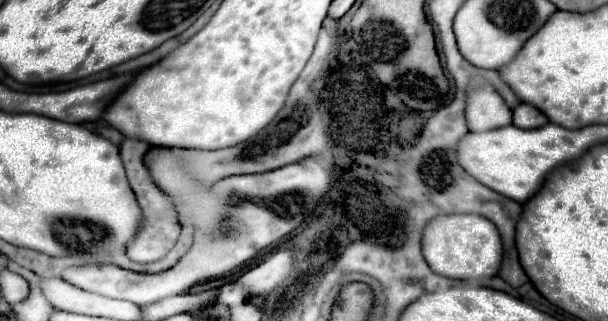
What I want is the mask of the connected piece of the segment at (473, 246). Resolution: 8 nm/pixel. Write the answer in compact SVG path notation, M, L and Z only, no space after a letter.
M441 214L435 216L423 230L421 252L425 262L435 274L457 278L457 280L475 280L489 278L499 272L501 266L501 238L493 222L477 214Z

